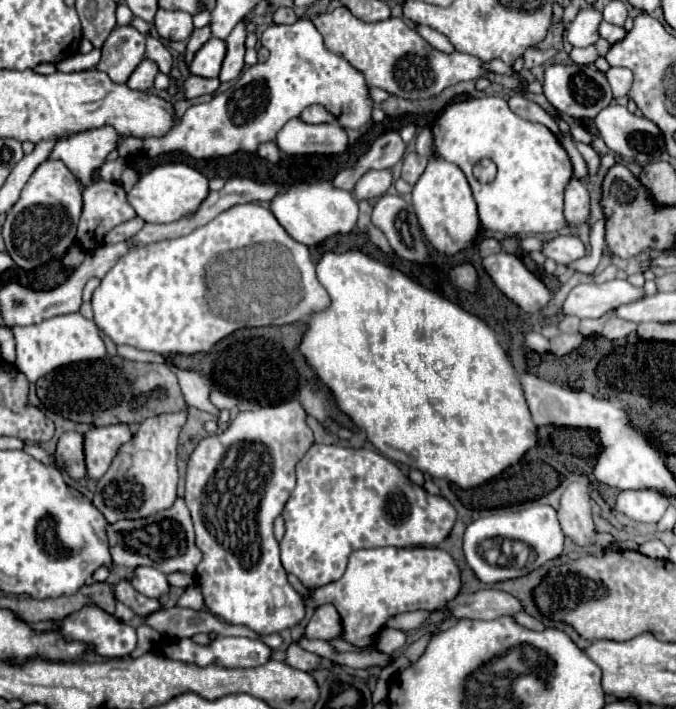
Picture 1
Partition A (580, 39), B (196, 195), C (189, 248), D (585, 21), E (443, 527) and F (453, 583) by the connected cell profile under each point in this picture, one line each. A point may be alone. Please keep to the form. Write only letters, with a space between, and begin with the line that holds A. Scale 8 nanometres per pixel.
A D
B
C
E
F

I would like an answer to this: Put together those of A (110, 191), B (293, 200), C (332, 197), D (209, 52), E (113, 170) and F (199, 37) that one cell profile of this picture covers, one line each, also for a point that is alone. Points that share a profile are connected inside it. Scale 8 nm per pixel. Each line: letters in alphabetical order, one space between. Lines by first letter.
A
B C
D
E
F

